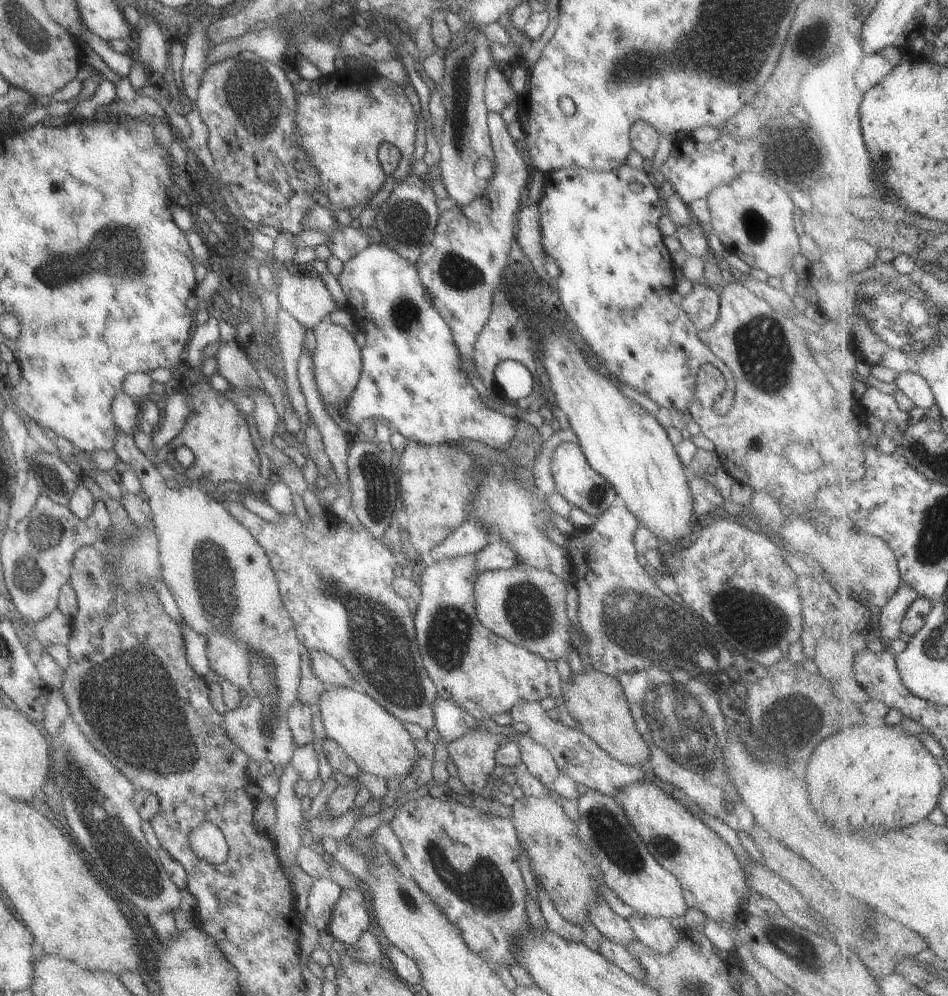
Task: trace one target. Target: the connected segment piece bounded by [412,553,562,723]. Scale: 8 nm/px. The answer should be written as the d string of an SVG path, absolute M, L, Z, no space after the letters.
M475 553L445 559L426 566L420 574L421 600L412 616L414 639L418 646L423 668L434 684L436 694L458 705L477 722L508 712L516 703L539 701L546 696L559 697L562 682L555 663L534 655L531 651L508 643L500 636L489 632L478 620L474 609L473 585Z

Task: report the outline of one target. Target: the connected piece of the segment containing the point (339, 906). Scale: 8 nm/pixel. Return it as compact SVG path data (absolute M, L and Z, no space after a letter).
M358 887L341 889L333 905L326 930L345 946L352 946L369 926L369 914Z

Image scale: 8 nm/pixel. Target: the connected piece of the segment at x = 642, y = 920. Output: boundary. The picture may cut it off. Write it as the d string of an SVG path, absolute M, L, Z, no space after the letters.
M634 913L626 919L633 931L635 940L653 952L667 954L680 939L679 930L674 929L670 919Z

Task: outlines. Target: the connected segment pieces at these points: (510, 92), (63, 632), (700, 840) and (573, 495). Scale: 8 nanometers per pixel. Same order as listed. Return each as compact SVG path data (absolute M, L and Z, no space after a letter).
M495 65L489 67L484 78L484 103L488 112L500 113L513 100L516 102L516 92L502 71Z
M55 608L47 616L32 624L35 631L33 638L44 646L47 643L65 645L72 631L71 621L72 617L65 616Z
M649 781L620 788L612 796L651 856L680 884L688 908L697 908L712 921L732 922L736 909L751 894L741 863L729 846L706 825Z
M567 441L560 442L551 455L551 474L554 482L554 492L558 492L570 506L577 506L596 518L611 506L616 492L600 474L597 474L587 464L580 446Z

